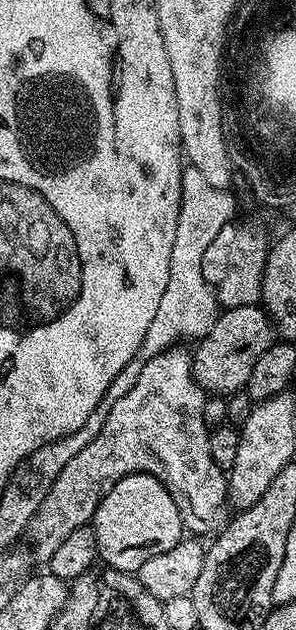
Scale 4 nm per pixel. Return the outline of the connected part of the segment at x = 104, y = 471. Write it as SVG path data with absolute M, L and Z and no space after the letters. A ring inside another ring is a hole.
M176 345L149 360L139 379L135 379L135 387L111 407L111 415L107 415L107 423L103 423L99 435L59 471L59 479L51 483L47 499L35 511L27 530L28 540L37 544L38 562L49 562L71 531L90 524L107 491L132 473L146 473L167 487L171 499L175 499L175 507L179 507L182 526L193 532L190 534L217 535L225 528L227 473L211 459L211 427L203 419L207 394L193 374L192 354L183 349Z

